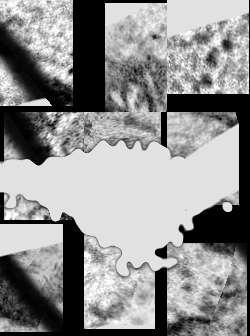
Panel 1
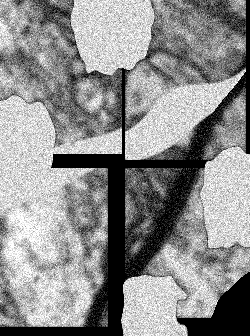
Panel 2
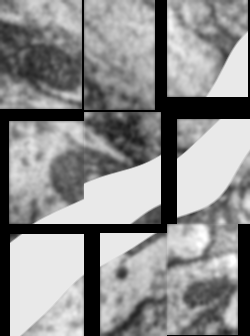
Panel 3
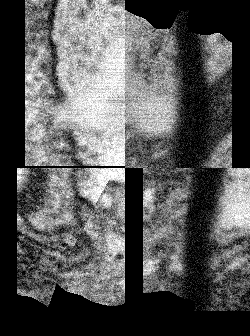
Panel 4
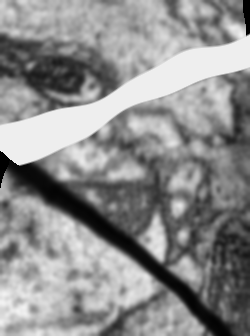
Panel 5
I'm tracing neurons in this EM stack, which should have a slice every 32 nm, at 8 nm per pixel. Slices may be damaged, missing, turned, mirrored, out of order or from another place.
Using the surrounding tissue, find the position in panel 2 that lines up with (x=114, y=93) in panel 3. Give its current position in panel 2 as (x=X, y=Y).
(x=90, y=244)

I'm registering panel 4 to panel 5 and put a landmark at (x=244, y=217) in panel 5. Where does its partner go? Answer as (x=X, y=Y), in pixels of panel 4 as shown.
(x=94, y=265)

